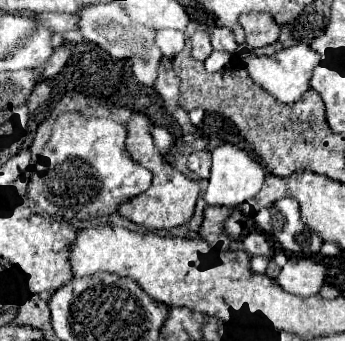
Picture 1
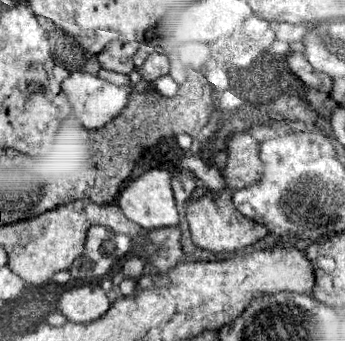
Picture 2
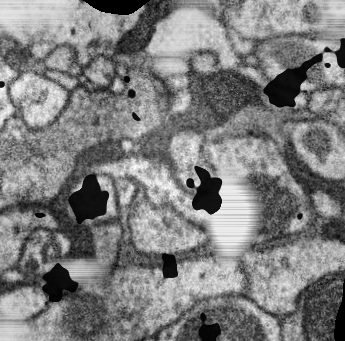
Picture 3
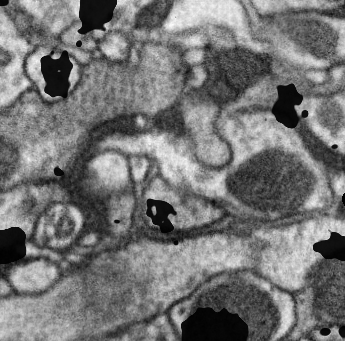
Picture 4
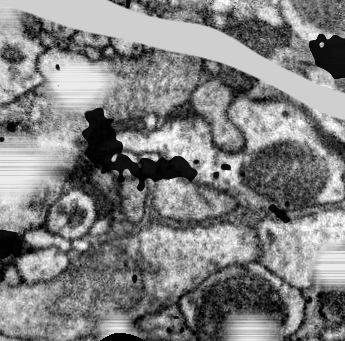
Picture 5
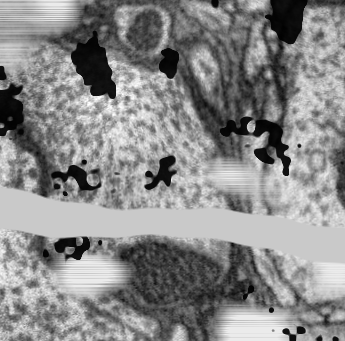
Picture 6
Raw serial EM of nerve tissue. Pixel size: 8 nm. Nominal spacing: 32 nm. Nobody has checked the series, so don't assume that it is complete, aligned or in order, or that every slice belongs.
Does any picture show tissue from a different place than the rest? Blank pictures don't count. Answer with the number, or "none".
6

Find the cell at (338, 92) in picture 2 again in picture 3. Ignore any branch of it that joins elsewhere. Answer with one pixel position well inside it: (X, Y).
(330, 104)

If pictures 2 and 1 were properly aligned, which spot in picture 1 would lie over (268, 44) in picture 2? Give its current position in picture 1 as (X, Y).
(92, 34)

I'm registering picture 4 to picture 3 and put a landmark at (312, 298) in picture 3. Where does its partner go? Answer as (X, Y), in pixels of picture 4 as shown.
(326, 275)

